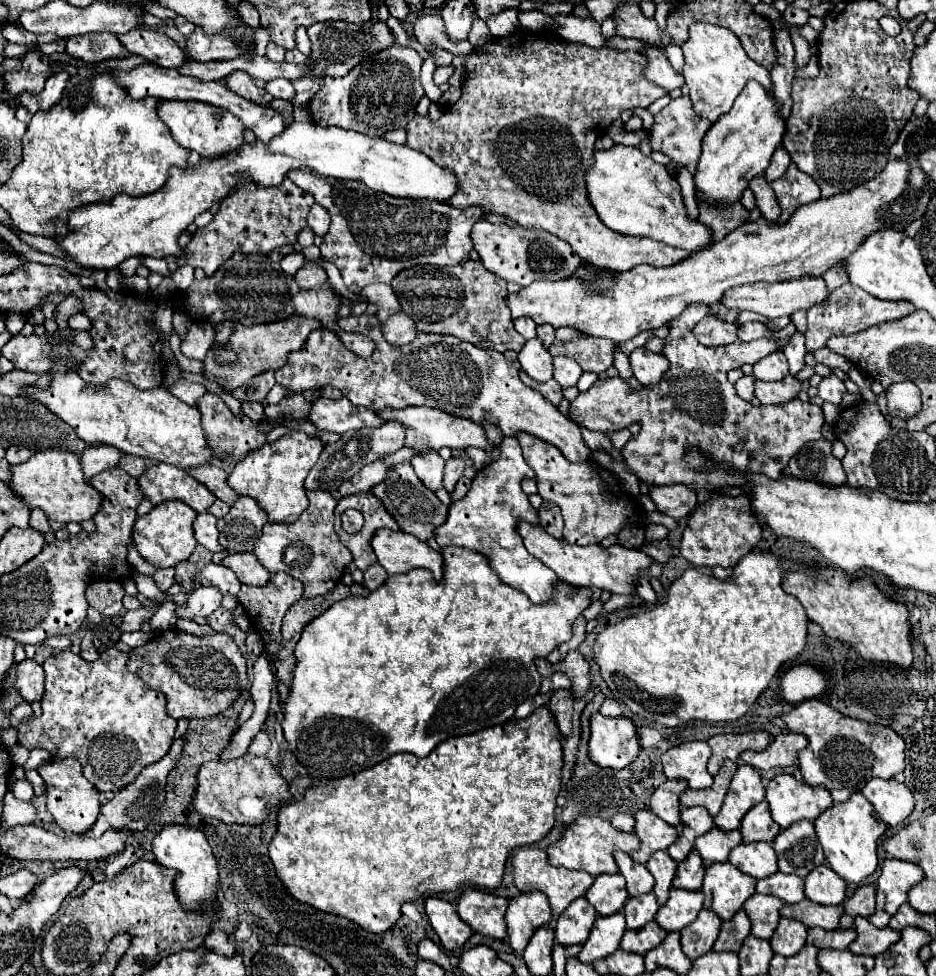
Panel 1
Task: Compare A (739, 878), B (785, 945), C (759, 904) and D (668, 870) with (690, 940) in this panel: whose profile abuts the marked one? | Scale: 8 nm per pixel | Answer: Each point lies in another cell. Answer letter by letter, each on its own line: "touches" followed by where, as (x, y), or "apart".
A: touches (713, 912)
B: apart
C: apart
D: apart

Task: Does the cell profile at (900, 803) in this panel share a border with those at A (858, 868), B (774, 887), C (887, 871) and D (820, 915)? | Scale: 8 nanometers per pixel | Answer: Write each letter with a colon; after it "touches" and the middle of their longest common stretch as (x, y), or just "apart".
A: touches (874, 809)
B: apart
C: apart
D: apart

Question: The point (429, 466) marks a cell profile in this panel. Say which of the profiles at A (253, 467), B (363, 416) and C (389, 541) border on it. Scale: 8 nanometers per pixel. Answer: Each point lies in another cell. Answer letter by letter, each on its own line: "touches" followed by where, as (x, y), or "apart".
A: apart
B: apart
C: apart

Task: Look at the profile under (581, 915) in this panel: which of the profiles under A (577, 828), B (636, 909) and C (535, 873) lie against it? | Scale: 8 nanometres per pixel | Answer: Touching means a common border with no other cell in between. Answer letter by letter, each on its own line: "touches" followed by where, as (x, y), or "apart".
A: apart
B: apart
C: touches (568, 906)

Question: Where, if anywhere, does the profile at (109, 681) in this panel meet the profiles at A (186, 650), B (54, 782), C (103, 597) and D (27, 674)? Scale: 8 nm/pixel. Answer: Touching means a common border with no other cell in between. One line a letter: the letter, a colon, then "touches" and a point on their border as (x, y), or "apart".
A: touches (150, 687)
B: touches (80, 771)
C: apart
D: touches (44, 680)

